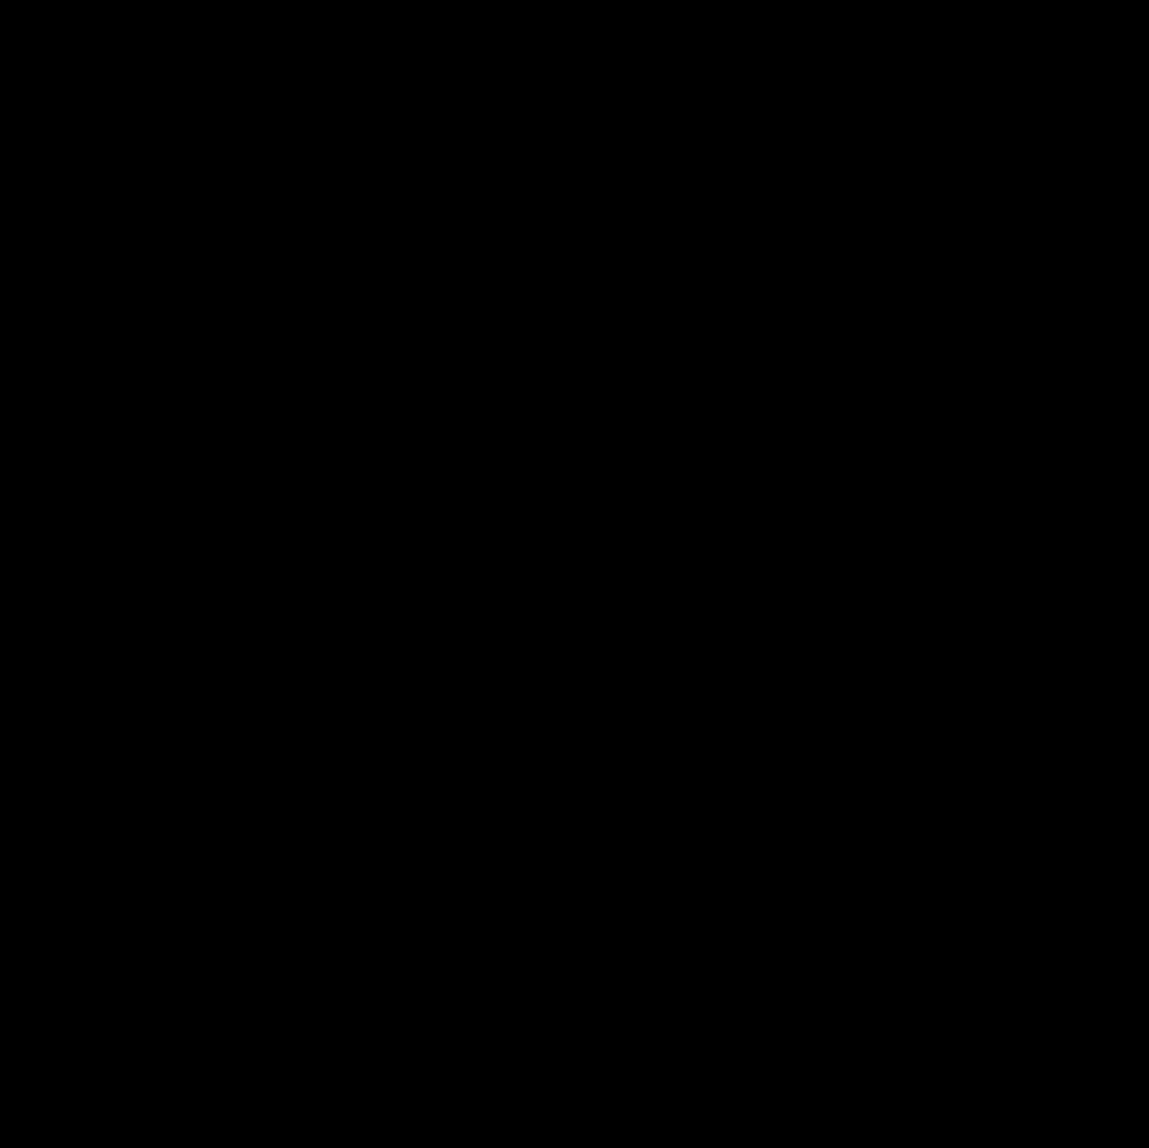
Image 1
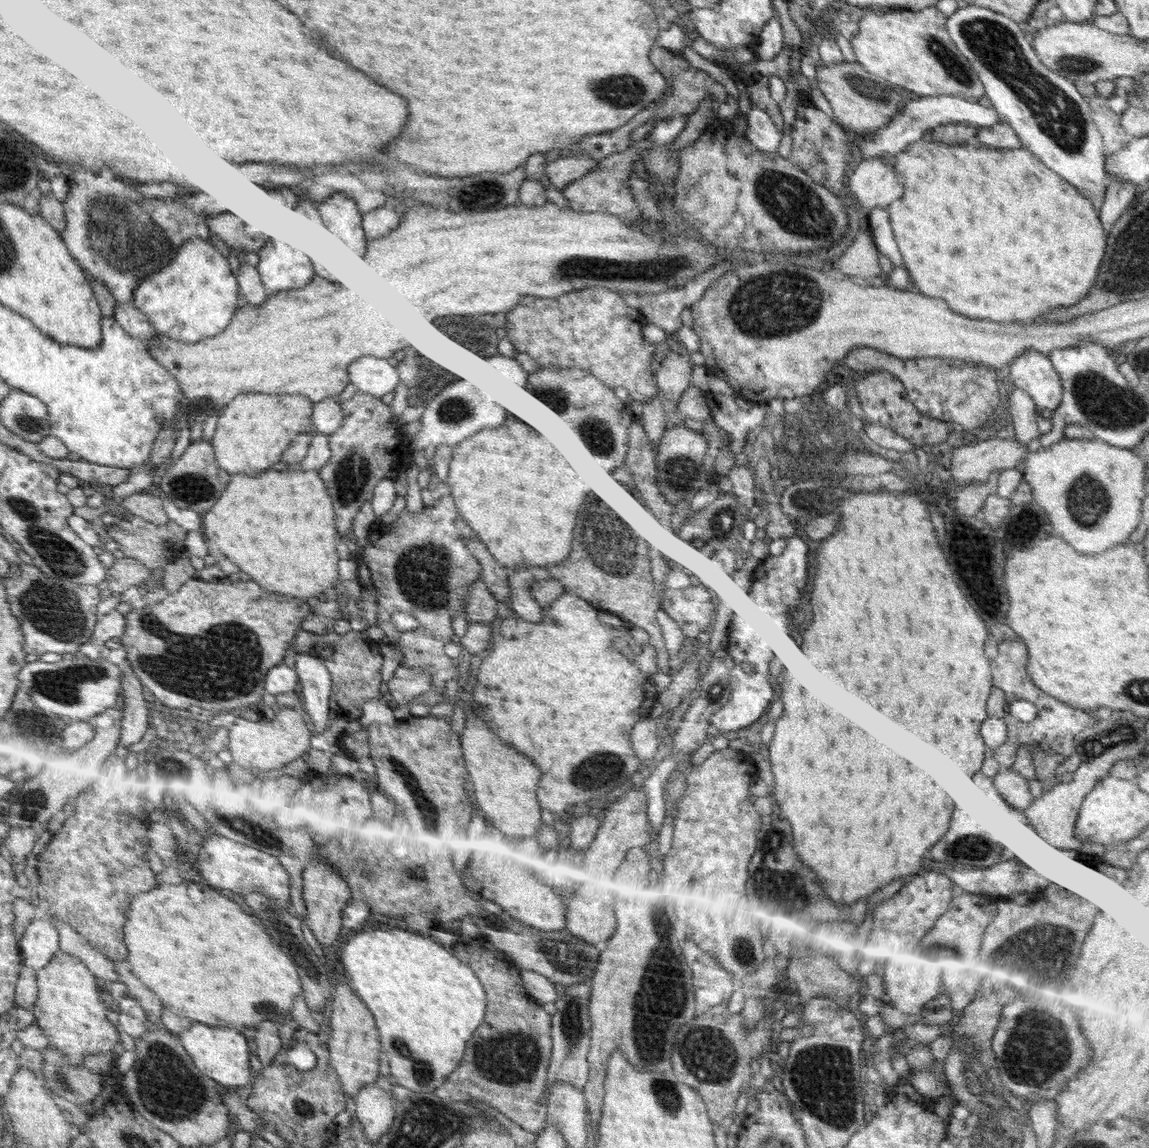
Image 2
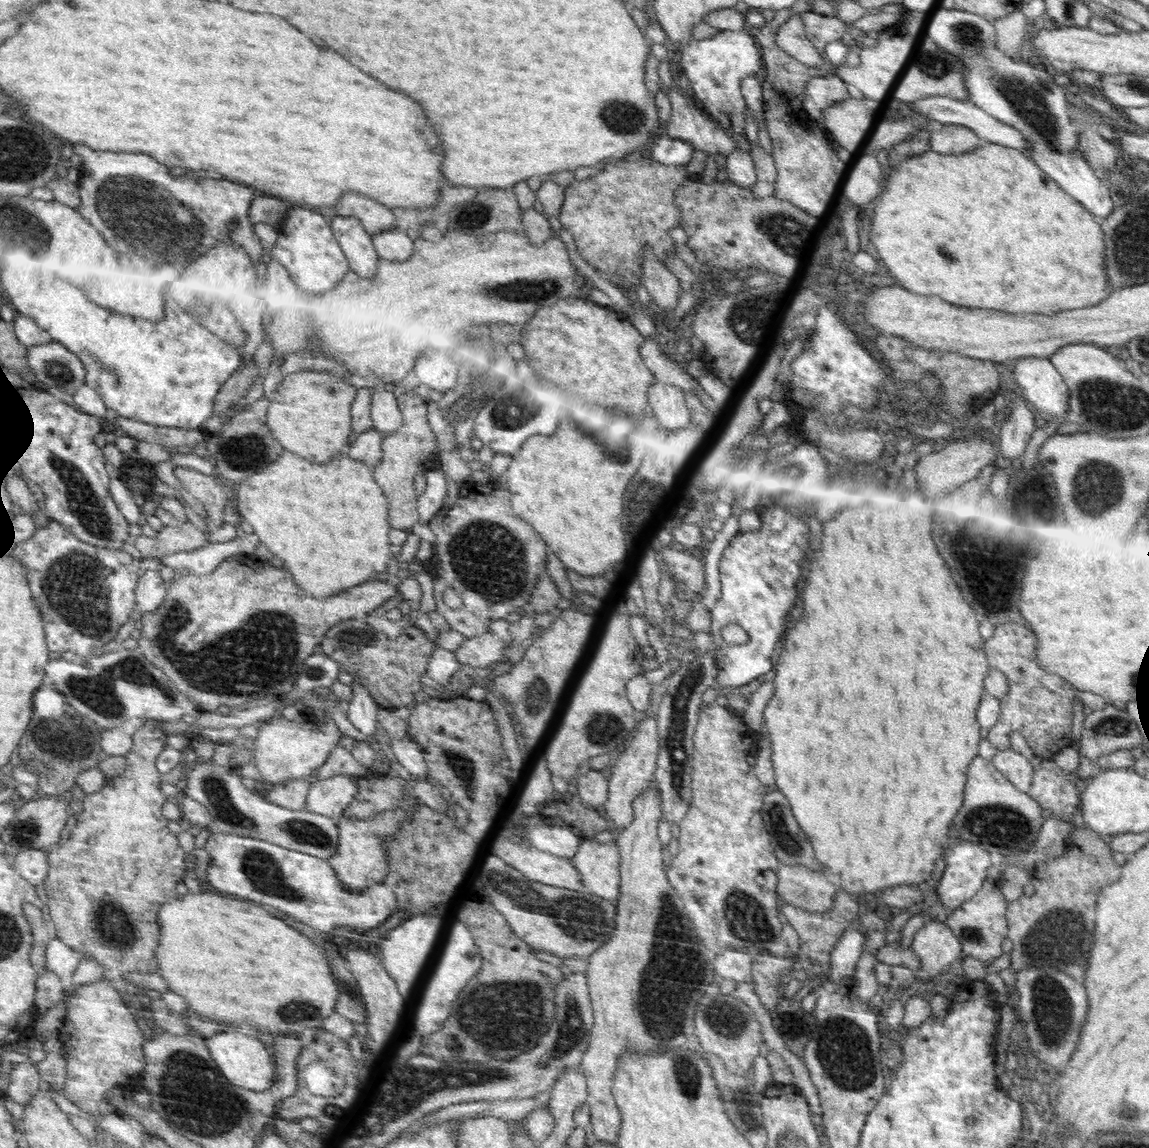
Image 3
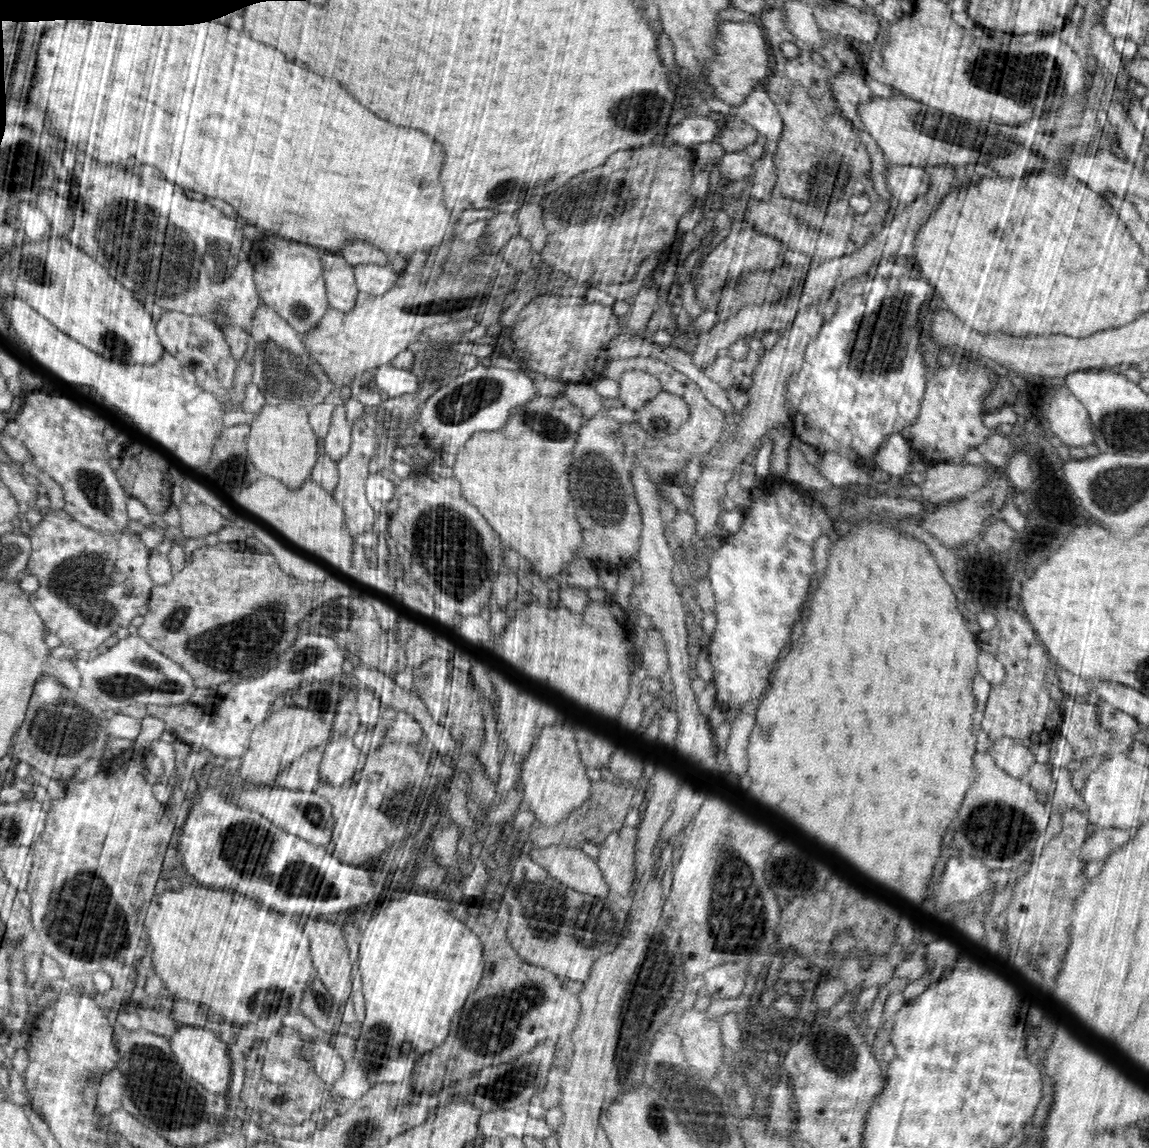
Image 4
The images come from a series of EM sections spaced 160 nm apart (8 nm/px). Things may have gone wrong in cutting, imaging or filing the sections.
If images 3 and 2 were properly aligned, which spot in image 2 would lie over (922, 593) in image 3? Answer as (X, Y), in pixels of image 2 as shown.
(928, 603)

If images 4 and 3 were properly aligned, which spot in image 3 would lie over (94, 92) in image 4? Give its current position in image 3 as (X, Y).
(94, 77)

